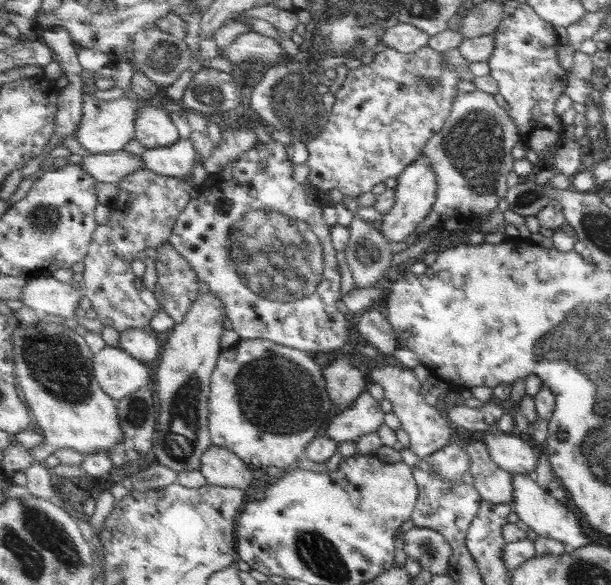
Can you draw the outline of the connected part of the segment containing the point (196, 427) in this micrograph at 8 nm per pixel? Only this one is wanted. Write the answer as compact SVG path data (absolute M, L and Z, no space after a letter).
M209 292L202 294L195 306L186 317L186 321L177 324L169 342L164 348L163 358L159 364L155 381L156 398L161 404L158 420L158 436L155 439L155 451L159 462L173 468L176 473L201 470L204 453L213 445L210 429L210 397L213 393L213 374L216 372L224 348L222 339L225 337L226 317L229 311L220 297Z

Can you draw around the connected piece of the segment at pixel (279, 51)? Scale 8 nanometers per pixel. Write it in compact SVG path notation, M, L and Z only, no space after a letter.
M252 30L241 34L231 45L222 47L219 50L219 56L226 57L233 64L256 60L279 64L289 58L280 57L284 52L280 42Z

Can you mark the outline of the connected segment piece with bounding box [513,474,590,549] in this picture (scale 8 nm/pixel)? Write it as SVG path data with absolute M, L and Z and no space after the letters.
M529 474L513 475L515 484L515 511L538 535L558 539L570 548L577 549L590 544L590 538L582 528L582 520L570 510L559 498L553 496Z

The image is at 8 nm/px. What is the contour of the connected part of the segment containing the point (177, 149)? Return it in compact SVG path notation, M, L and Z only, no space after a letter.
M182 139L167 147L148 149L143 155L147 168L169 177L186 178L192 170L200 172L196 166L198 151L190 139Z

